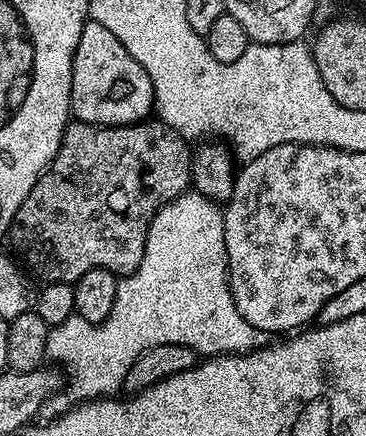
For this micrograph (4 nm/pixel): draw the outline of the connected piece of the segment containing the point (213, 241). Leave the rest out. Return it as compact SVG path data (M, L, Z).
M187 191L172 199L156 211L148 227L144 243L144 259L140 259L140 267L119 280L116 287L116 301L112 303L108 319L104 319L99 325L93 325L88 323L88 319L75 315L51 328L46 356L51 362L59 361L54 363L61 366L64 373L66 368L68 388L46 402L44 413L47 418L53 419L83 401L117 394L128 375L128 367L132 367L132 363L136 363L136 359L140 359L140 355L148 351L148 347L176 343L193 349L198 355L225 355L250 353L267 344L268 334L252 327L252 323L248 323L244 315L240 315L232 299L230 276L226 273L222 215L223 210L215 202L197 191Z

